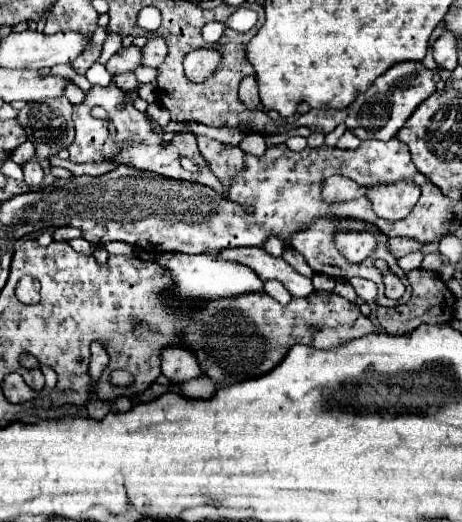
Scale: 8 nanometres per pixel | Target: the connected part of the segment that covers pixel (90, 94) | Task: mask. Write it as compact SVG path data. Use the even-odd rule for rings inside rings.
M110 83L108 87L94 85L90 91L86 91L86 97L80 105L74 105L74 127L76 127L76 137L68 147L70 161L72 163L88 163L88 161L114 161L118 165L128 165L132 169L142 169L142 171L152 171L170 179L186 179L194 181L200 185L208 185L216 189L220 195L226 197L220 181L210 173L204 157L198 151L196 137L192 133L174 133L172 141L162 143L164 129L154 129L154 121L148 117L148 113L138 111L134 107L134 99L126 97L126 91L118 89L116 83ZM92 107L102 107L108 113L108 119L96 119L90 115ZM116 129L116 137L110 137L108 131ZM188 157L196 167L198 173L190 173L180 165L180 159Z

